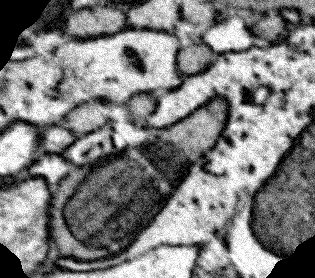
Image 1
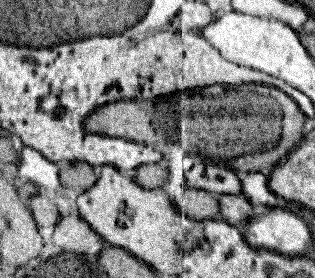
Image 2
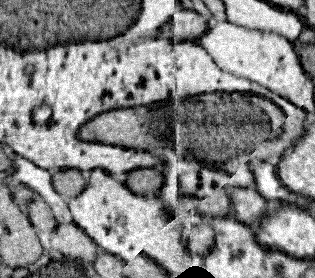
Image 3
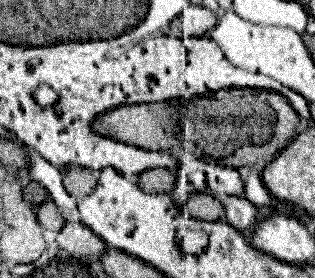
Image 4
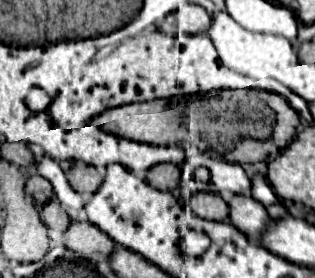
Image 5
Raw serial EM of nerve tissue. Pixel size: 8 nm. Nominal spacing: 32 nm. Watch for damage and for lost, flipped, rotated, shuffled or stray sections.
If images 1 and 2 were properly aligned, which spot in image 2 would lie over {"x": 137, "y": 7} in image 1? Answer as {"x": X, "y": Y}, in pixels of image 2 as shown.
{"x": 85, "y": 251}

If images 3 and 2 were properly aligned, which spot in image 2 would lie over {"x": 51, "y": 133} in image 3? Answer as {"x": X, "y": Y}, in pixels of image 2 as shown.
{"x": 58, "y": 123}

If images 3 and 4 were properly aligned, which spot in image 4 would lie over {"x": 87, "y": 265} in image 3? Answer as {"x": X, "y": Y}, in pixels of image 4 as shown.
{"x": 93, "y": 261}

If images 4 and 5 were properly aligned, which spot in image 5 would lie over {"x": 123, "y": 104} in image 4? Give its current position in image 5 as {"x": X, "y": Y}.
{"x": 110, "y": 104}

